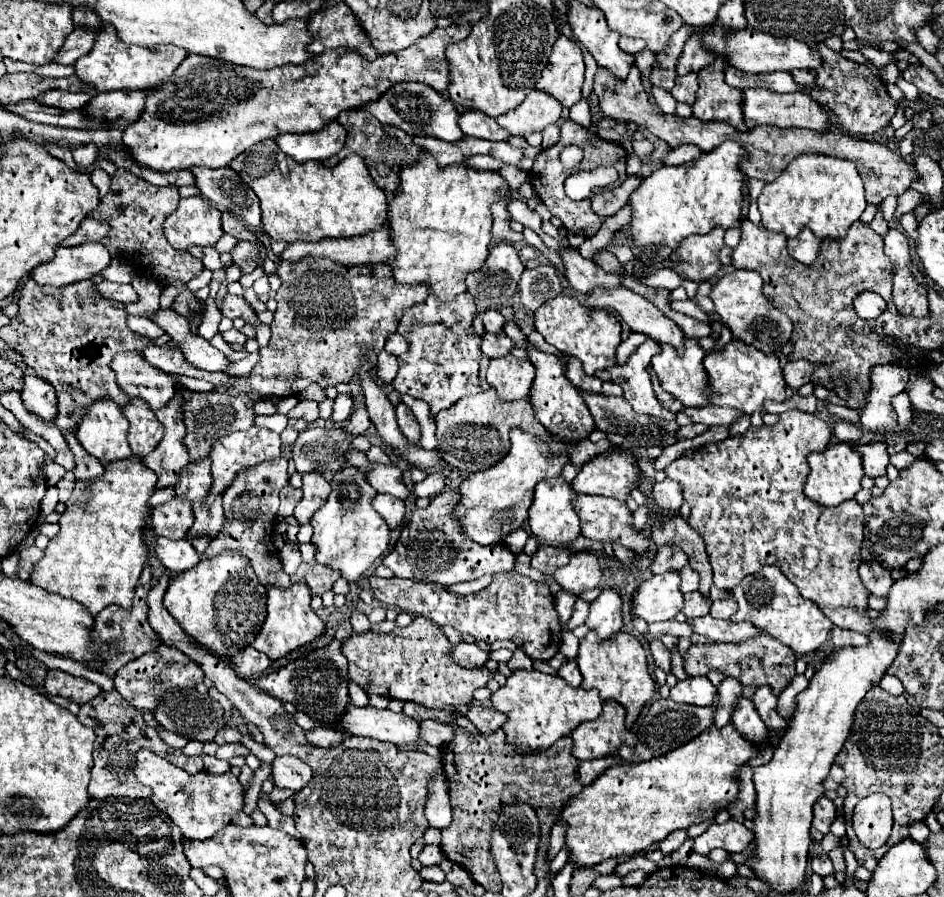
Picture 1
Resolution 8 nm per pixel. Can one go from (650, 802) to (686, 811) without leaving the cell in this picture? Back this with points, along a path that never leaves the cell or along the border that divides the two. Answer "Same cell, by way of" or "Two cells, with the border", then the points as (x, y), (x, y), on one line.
Same cell, by way of (668, 804)

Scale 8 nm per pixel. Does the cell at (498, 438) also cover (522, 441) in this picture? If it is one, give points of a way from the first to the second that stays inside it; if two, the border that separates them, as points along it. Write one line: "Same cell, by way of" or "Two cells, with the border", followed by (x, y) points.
Two cells, with the border (494, 466), (510, 451), (511, 440), (509, 435), (515, 427), (520, 427), (531, 435), (539, 436), (539, 439), (547, 440), (550, 446)

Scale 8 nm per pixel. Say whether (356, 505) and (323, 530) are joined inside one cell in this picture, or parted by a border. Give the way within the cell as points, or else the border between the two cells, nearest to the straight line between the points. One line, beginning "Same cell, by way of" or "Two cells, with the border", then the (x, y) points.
Same cell, by way of (340, 530)

